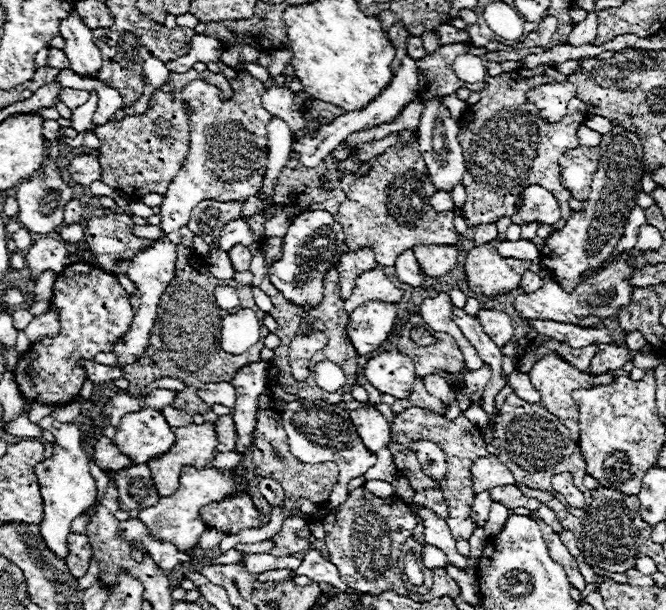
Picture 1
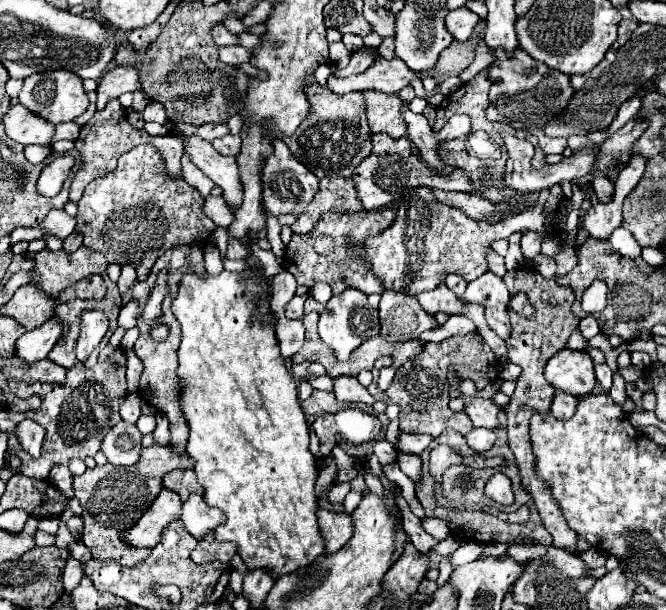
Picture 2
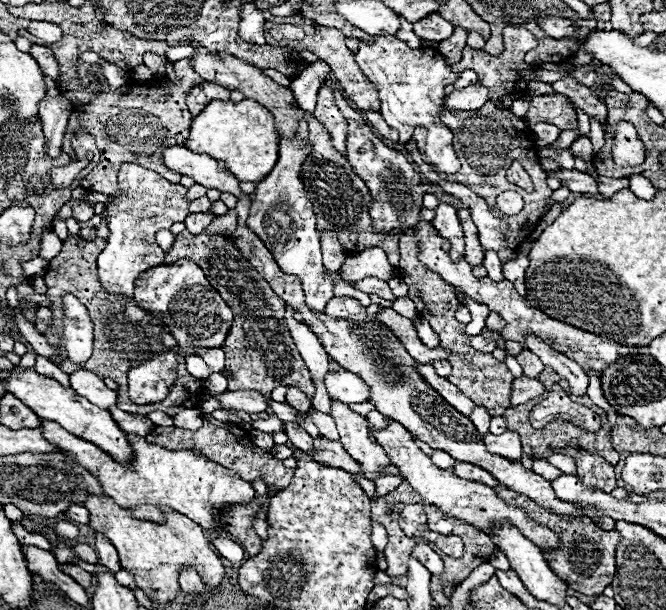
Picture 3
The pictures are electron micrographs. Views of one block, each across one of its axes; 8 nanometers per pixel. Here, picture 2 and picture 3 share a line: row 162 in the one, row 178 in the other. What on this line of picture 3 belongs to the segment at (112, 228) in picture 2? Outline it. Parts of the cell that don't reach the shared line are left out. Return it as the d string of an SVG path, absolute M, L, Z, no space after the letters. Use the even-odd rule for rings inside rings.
M130 162L122 164L120 168L118 188L120 192L110 196L110 202L106 202L104 214L110 236L106 240L106 248L98 254L98 274L106 292L132 296L136 278L142 272L164 264L164 252L156 244L156 232L168 230L176 222L184 222L184 218L190 214L190 200L186 200L188 188L172 184L160 174Z

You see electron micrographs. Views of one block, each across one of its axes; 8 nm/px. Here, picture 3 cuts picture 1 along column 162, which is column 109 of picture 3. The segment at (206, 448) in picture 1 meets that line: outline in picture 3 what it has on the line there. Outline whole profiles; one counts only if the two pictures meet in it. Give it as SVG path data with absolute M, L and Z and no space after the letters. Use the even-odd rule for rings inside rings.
M40 420L40 428L42 428L44 438L52 446L56 446L62 454L72 456L78 466L92 472L92 476L96 476L96 480L100 482L104 492L110 498L114 498L116 504L132 510L138 518L144 518L144 520L162 522L160 506L170 506L172 510L176 510L176 512L188 516L190 520L194 520L196 524L200 524L202 528L222 532L222 528L216 524L212 512L216 508L224 508L234 502L252 500L256 494L252 484L242 480L236 472L232 472L208 458L196 458L192 454L192 450L168 450L164 446L150 444L142 436L126 432L126 438L132 446L132 464L124 466L124 464L112 460L110 454L96 448L94 444L88 444L86 440L80 440L68 432L64 432L64 428L60 428L60 424L56 424L52 420Z

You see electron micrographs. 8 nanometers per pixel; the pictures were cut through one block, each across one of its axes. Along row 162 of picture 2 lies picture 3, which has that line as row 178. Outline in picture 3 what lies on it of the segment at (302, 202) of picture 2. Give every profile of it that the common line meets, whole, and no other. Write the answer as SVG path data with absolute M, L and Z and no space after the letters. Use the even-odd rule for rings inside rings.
M304 120L296 126L296 136L292 140L280 138L278 162L274 170L258 182L258 202L252 201L248 217L248 228L260 236L266 248L272 252L274 260L282 272L300 276L306 290L306 304L314 312L324 312L324 304L334 296L334 280L326 274L320 254L320 238L316 230L316 214L312 202L306 198L306 190L300 178L304 160L312 154L312 144L308 140L308 124Z

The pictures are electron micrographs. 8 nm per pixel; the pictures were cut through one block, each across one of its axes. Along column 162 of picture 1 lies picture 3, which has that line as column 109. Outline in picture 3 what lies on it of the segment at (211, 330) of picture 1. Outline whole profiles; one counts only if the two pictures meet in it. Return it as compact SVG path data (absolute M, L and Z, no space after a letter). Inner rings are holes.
M70 236L64 242L60 254L48 266L48 272L44 276L48 284L46 296L52 300L54 316L62 318L60 298L66 294L74 294L88 308L88 314L94 322L94 354L88 361L79 364L64 360L60 368L66 374L84 369L94 372L100 378L112 378L118 384L118 390L126 392L130 368L136 368L142 362L146 362L152 354L162 354L166 350L166 346L158 338L158 334L164 330L164 324L148 310L136 306L136 300L132 296L120 296L118 300L108 300L110 296L106 294L106 290L100 288L98 264L96 264L96 256L100 250L104 250L104 244L106 244L104 238L96 238L88 242L88 240L80 240L78 236L76 238Z

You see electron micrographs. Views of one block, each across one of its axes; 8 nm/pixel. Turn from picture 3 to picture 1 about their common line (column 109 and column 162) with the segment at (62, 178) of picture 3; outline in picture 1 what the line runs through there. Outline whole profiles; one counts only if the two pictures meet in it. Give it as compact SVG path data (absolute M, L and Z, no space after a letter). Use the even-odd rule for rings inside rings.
M188 70L182 74L170 72L168 82L162 88L154 90L152 108L146 114L124 116L122 120L96 126L96 136L100 138L100 150L102 150L102 156L98 158L102 166L104 184L120 190L128 200L140 200L140 196L150 194L150 192L164 196L178 168L182 168L188 156L188 144L190 144L187 104L183 103L178 96L172 96L170 90L180 92L196 78L202 78L208 84L214 84L224 96L232 94L232 88L222 74L212 74L208 70L204 72Z

